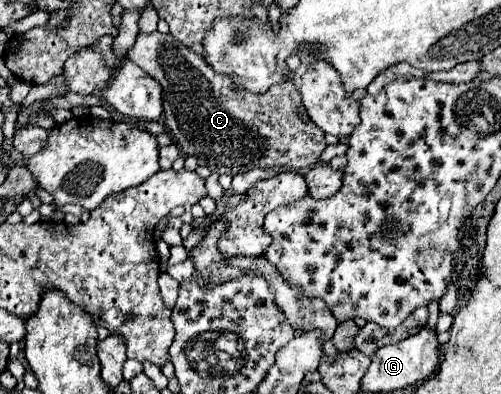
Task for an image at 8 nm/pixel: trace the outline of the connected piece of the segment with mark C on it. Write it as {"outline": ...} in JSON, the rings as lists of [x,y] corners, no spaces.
{"outline":[[[160,32],[138,34],[134,48],[126,54],[126,58],[128,58],[130,62],[138,64],[148,76],[152,76],[152,78],[162,86],[164,126],[166,126],[168,134],[172,136],[172,142],[174,142],[176,146],[180,146],[180,150],[182,150],[186,156],[196,156],[198,166],[206,166],[206,168],[210,168],[210,170],[216,172],[216,174],[230,174],[230,176],[244,174],[244,172],[254,170],[254,168],[266,168],[266,166],[270,166],[270,168],[288,168],[288,170],[308,170],[308,168],[316,166],[316,162],[318,162],[318,158],[320,158],[320,154],[322,154],[326,142],[322,140],[322,130],[316,128],[314,122],[302,122],[302,120],[298,118],[296,106],[300,104],[300,94],[298,94],[298,90],[296,90],[296,86],[294,86],[292,80],[284,80],[284,82],[272,86],[272,88],[270,88],[268,92],[264,92],[264,94],[248,94],[248,90],[236,90],[236,86],[232,86],[232,80],[230,80],[230,78],[224,78],[222,74],[216,74],[216,70],[212,70],[212,68],[208,66],[208,62],[206,62],[202,56],[194,54],[192,50],[188,50],[188,46],[180,44],[180,42],[178,42],[176,38],[172,38],[170,34],[160,34]]]}

